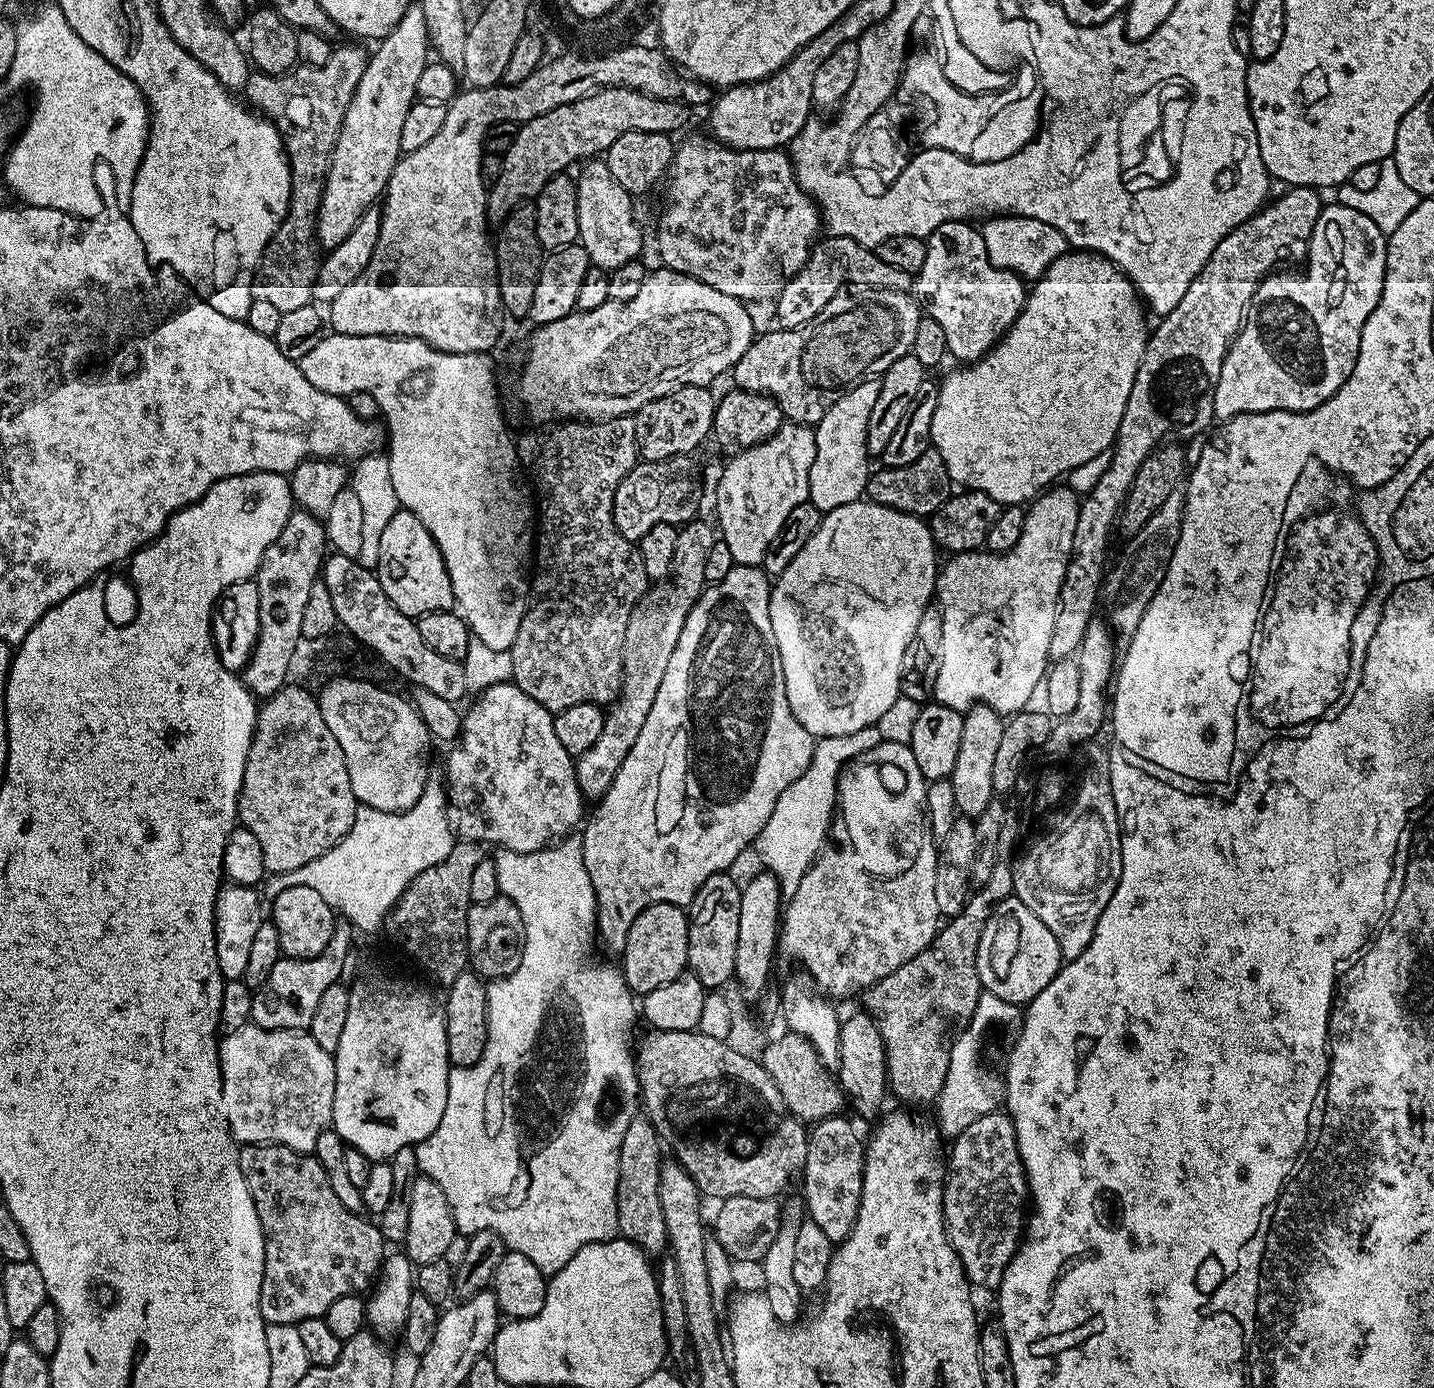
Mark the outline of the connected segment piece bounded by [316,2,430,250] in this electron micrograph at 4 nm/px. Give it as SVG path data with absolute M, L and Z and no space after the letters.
M418 2L411 4L406 14L402 14L402 18L398 20L398 26L394 26L394 30L390 30L390 34L383 37L375 48L376 53L373 51L369 55L366 70L362 70L362 78L354 90L354 98L350 98L346 118L342 118L338 142L330 158L324 193L316 215L316 243L324 250L338 246L338 242L343 242L350 235L350 230L358 226L358 218L362 218L362 214L366 214L366 210L373 207L383 197L384 189L388 187L390 174L400 160L402 126L406 114L410 114L410 106L417 99L418 78L422 75L425 66L430 63L430 45L422 6Z

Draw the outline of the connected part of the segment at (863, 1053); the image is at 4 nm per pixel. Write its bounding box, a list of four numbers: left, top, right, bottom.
[838,1010,890,1121]

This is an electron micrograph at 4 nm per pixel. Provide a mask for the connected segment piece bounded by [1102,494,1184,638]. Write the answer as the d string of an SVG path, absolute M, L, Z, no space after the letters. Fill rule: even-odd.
M1177 494L1162 502L1159 510L1150 518L1150 522L1146 522L1146 526L1142 526L1142 530L1138 530L1138 534L1127 537L1128 545L1125 546L1120 561L1111 565L1102 589L1102 608L1103 611L1104 608L1108 611L1106 624L1115 635L1117 632L1124 638L1130 638L1138 630L1142 614L1146 614L1146 606L1150 606L1166 574L1183 521L1184 498L1183 495Z

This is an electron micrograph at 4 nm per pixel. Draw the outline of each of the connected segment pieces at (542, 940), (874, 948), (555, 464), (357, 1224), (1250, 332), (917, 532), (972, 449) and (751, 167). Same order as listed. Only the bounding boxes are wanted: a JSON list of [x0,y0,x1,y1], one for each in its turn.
[[415,838,642,1274],[778,823,942,998],[511,414,650,713],[240,1144,386,1325],[1214,202,1388,422],[770,499,938,738],[930,250,1150,506],[656,139,822,302]]

